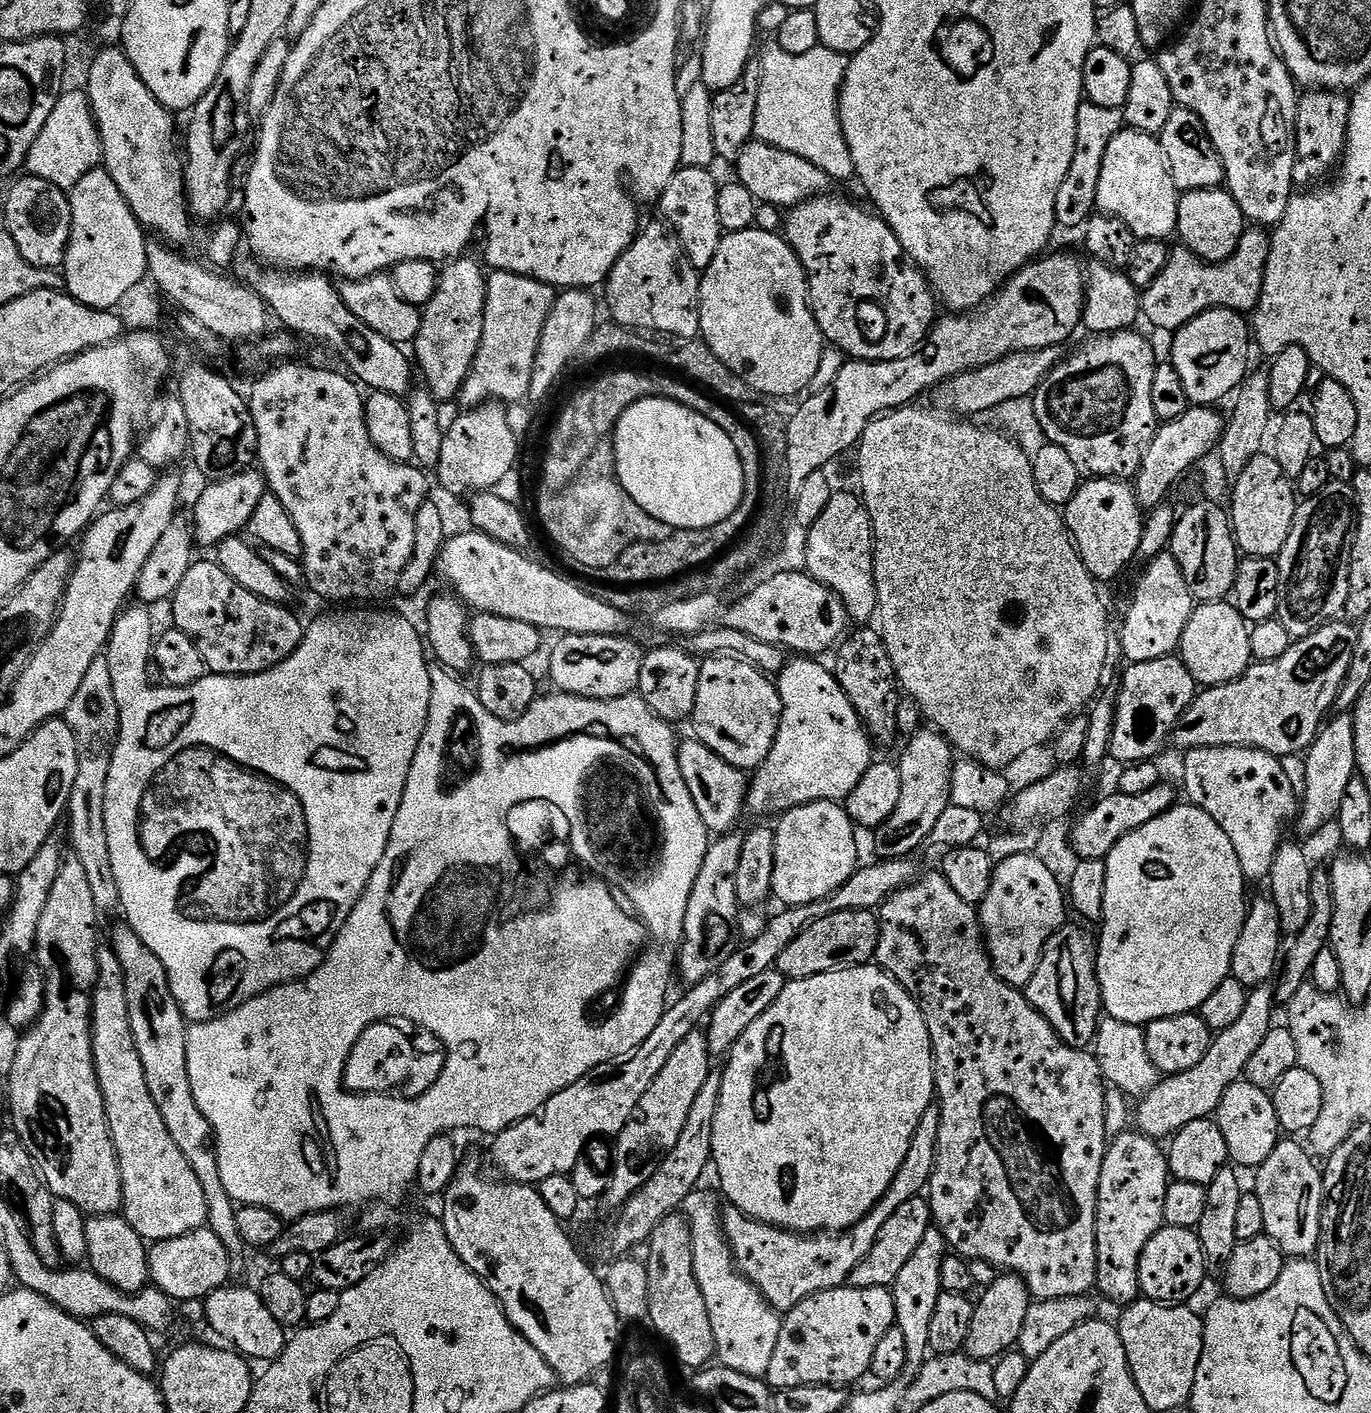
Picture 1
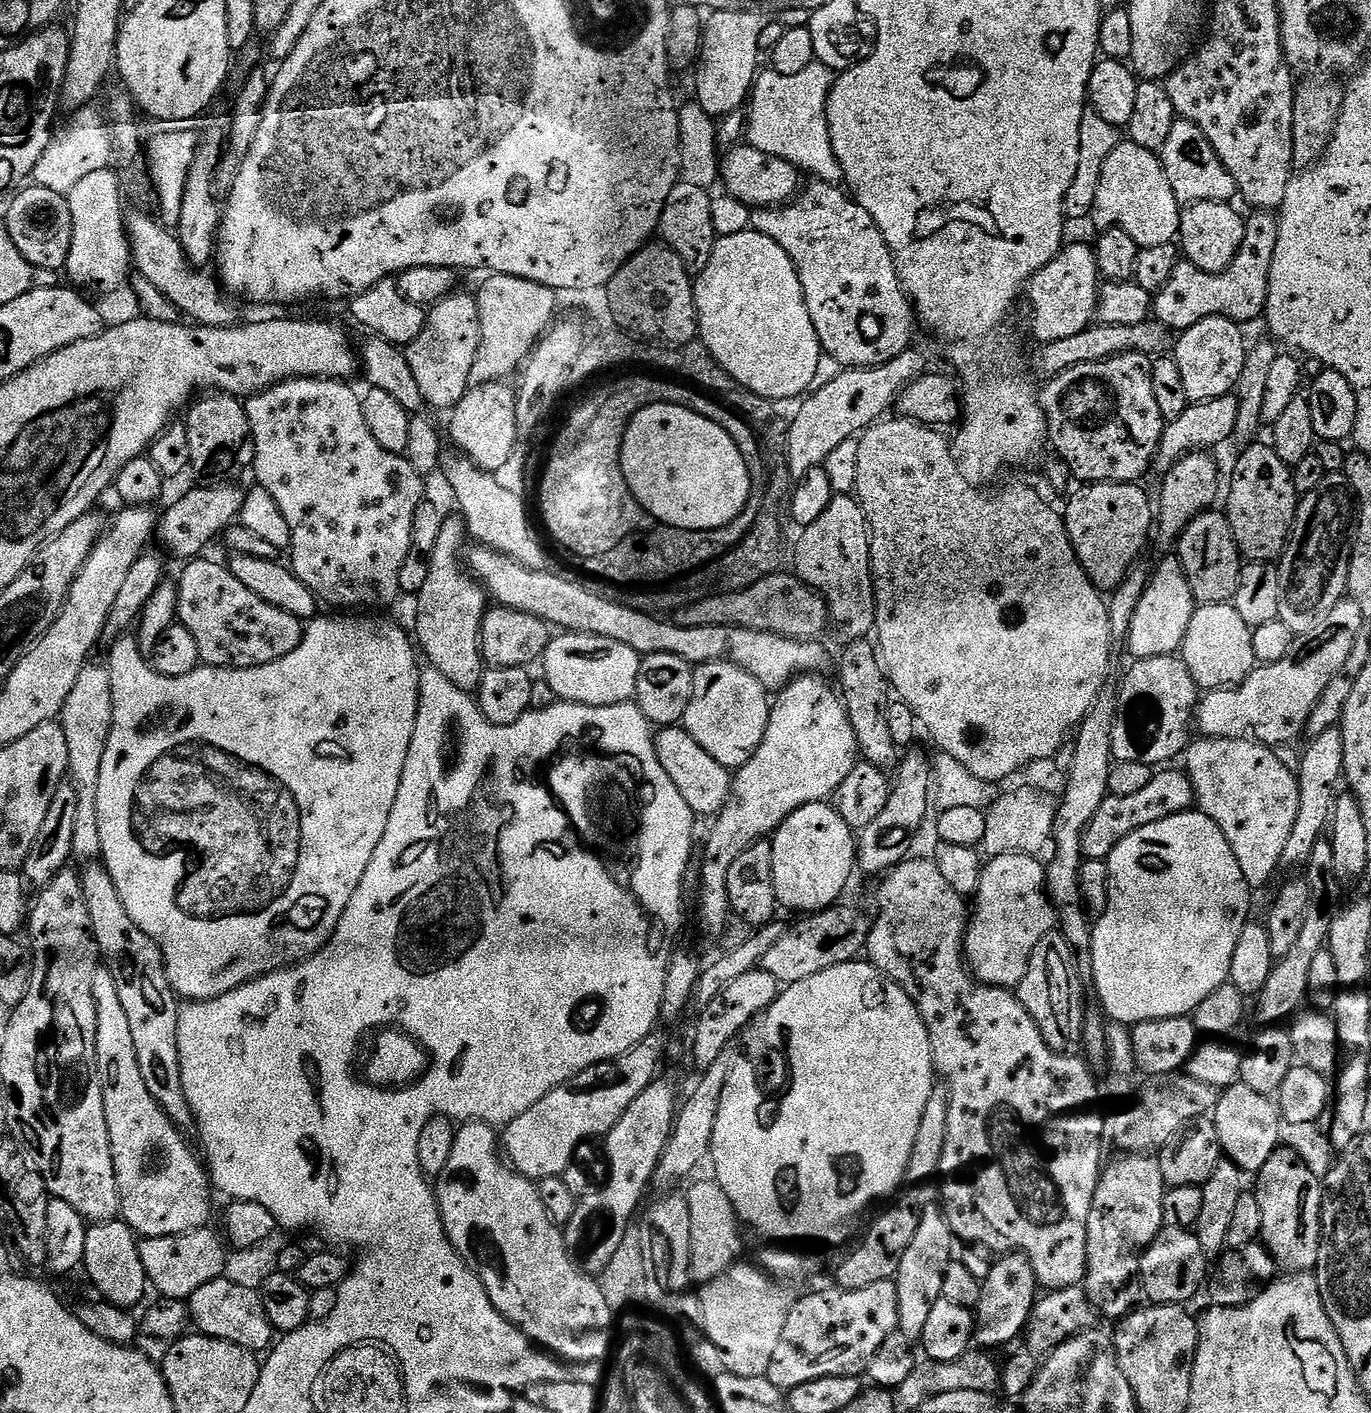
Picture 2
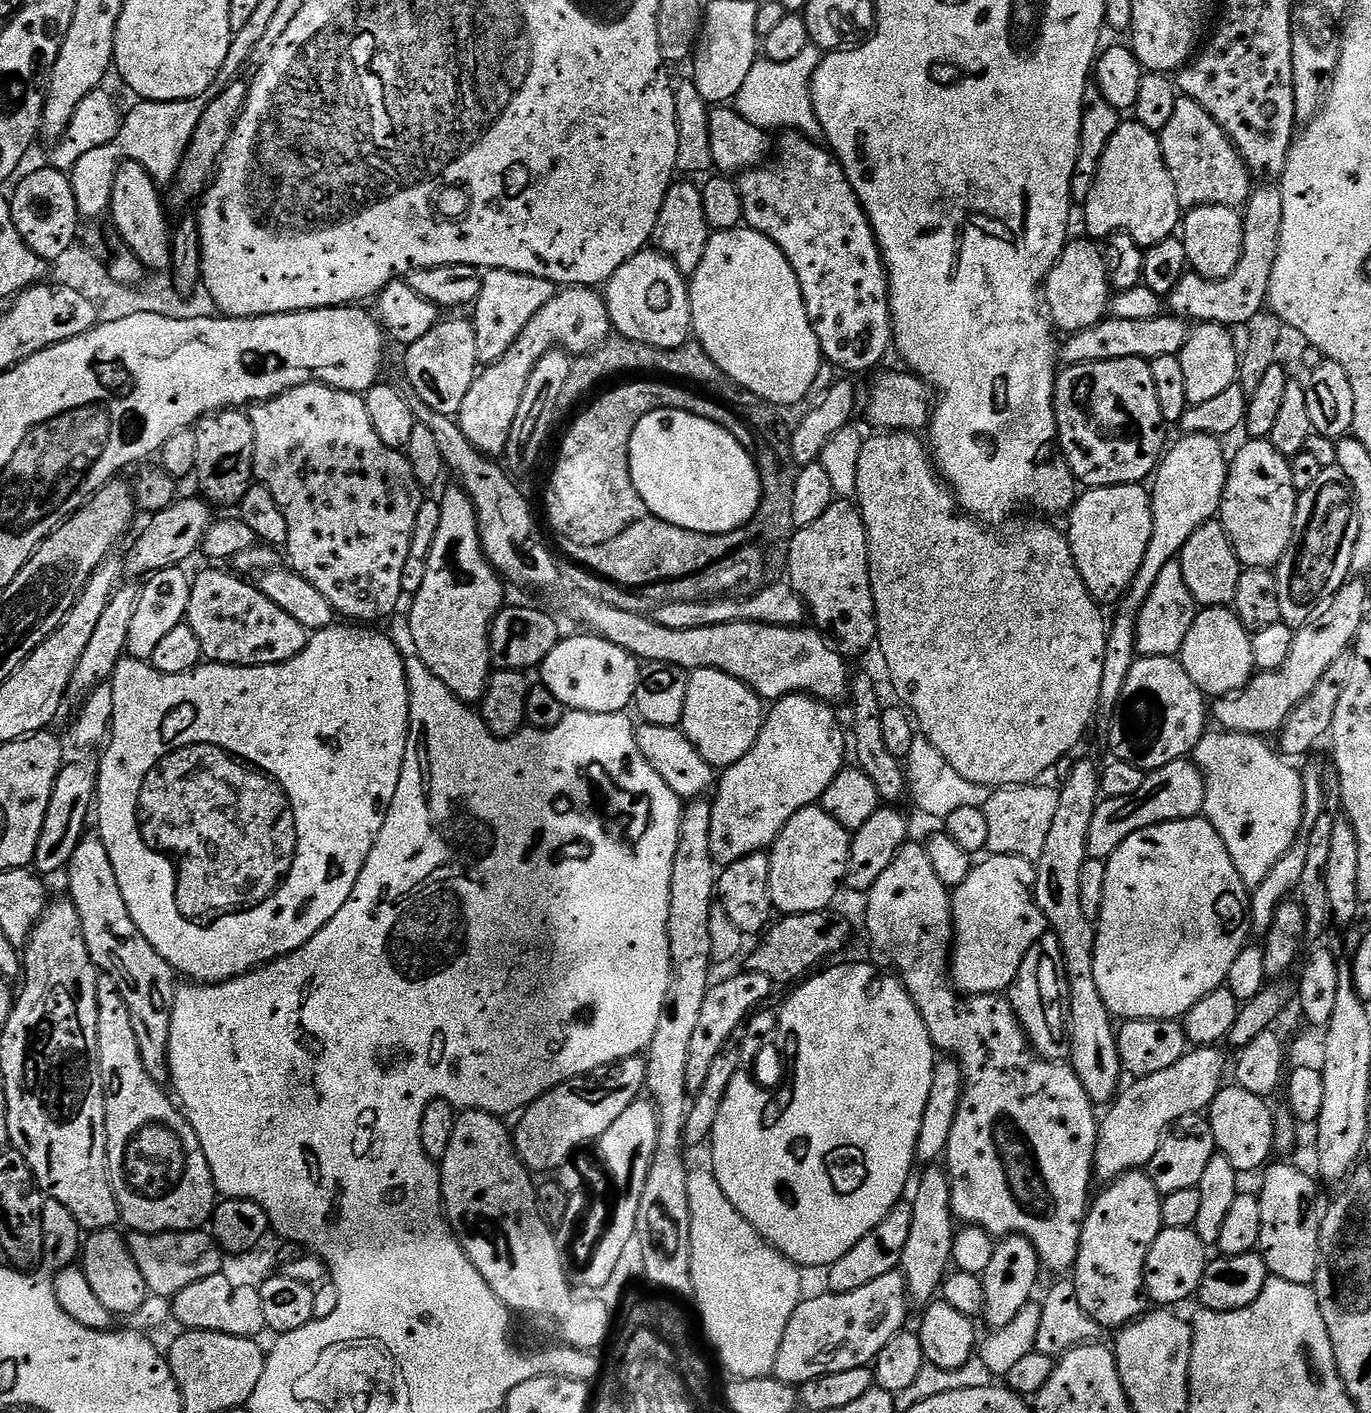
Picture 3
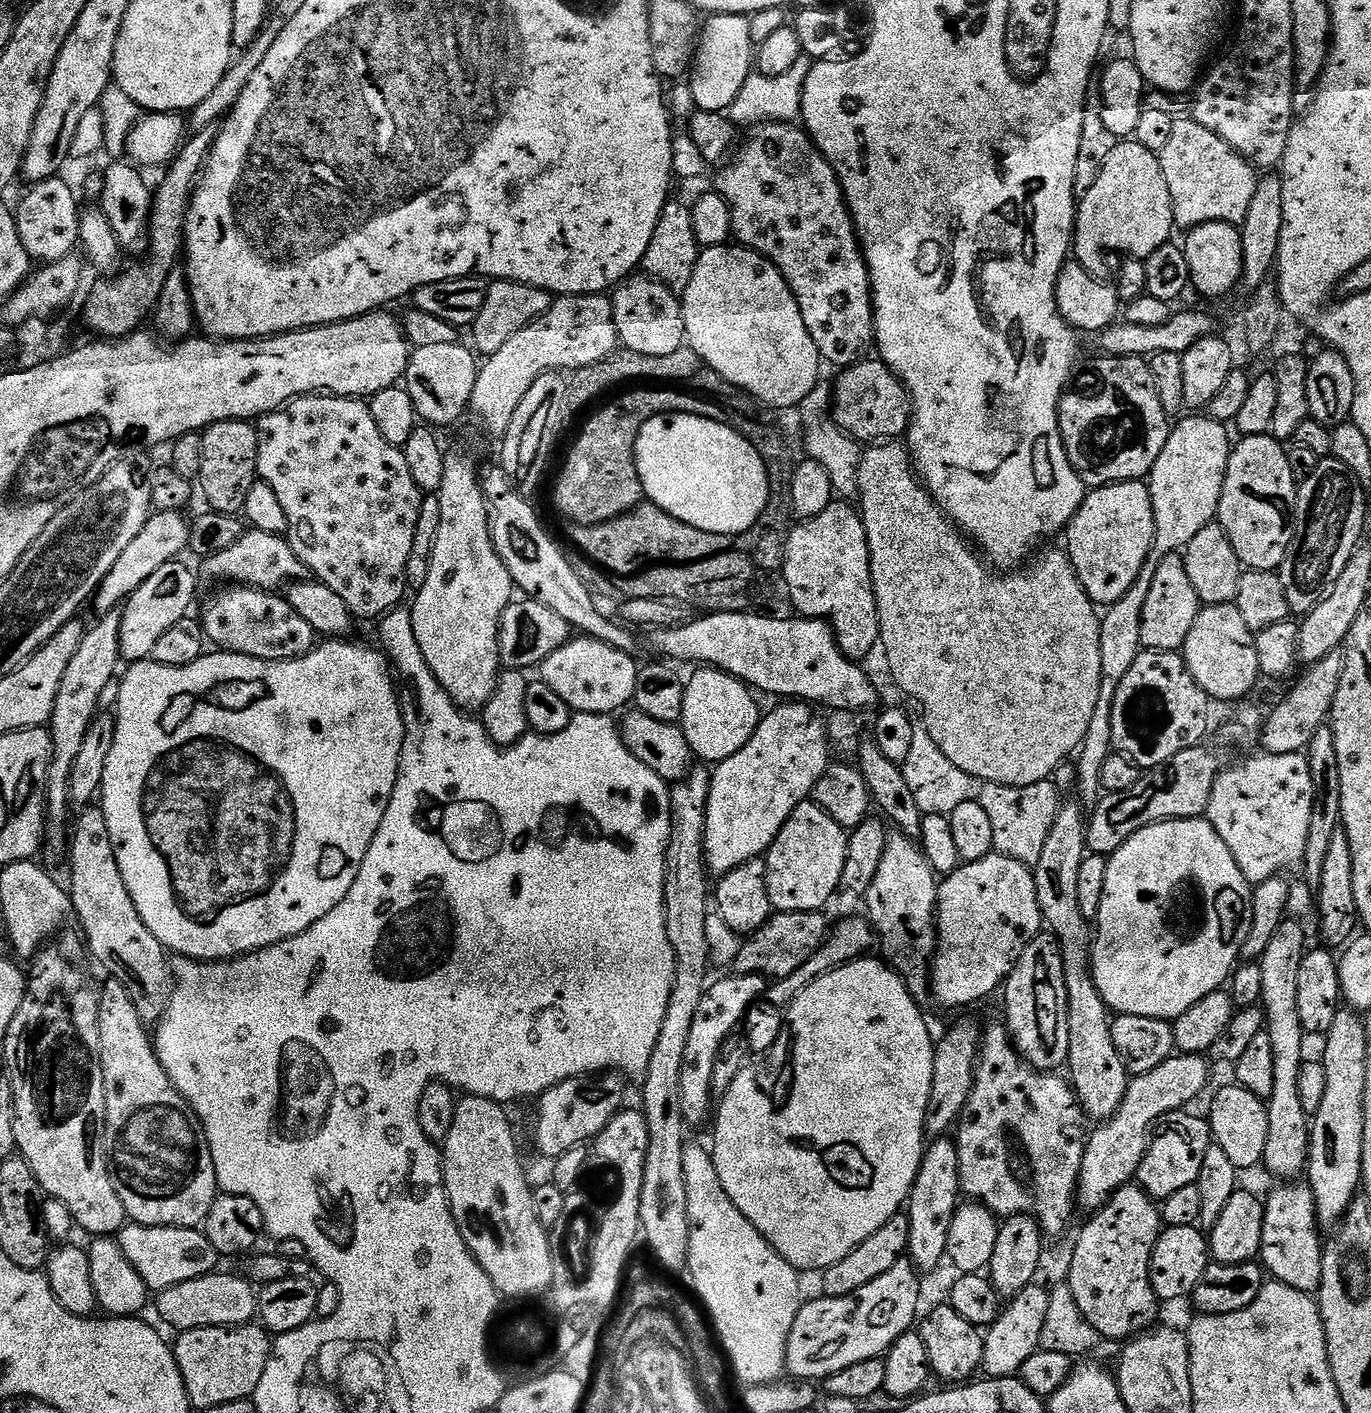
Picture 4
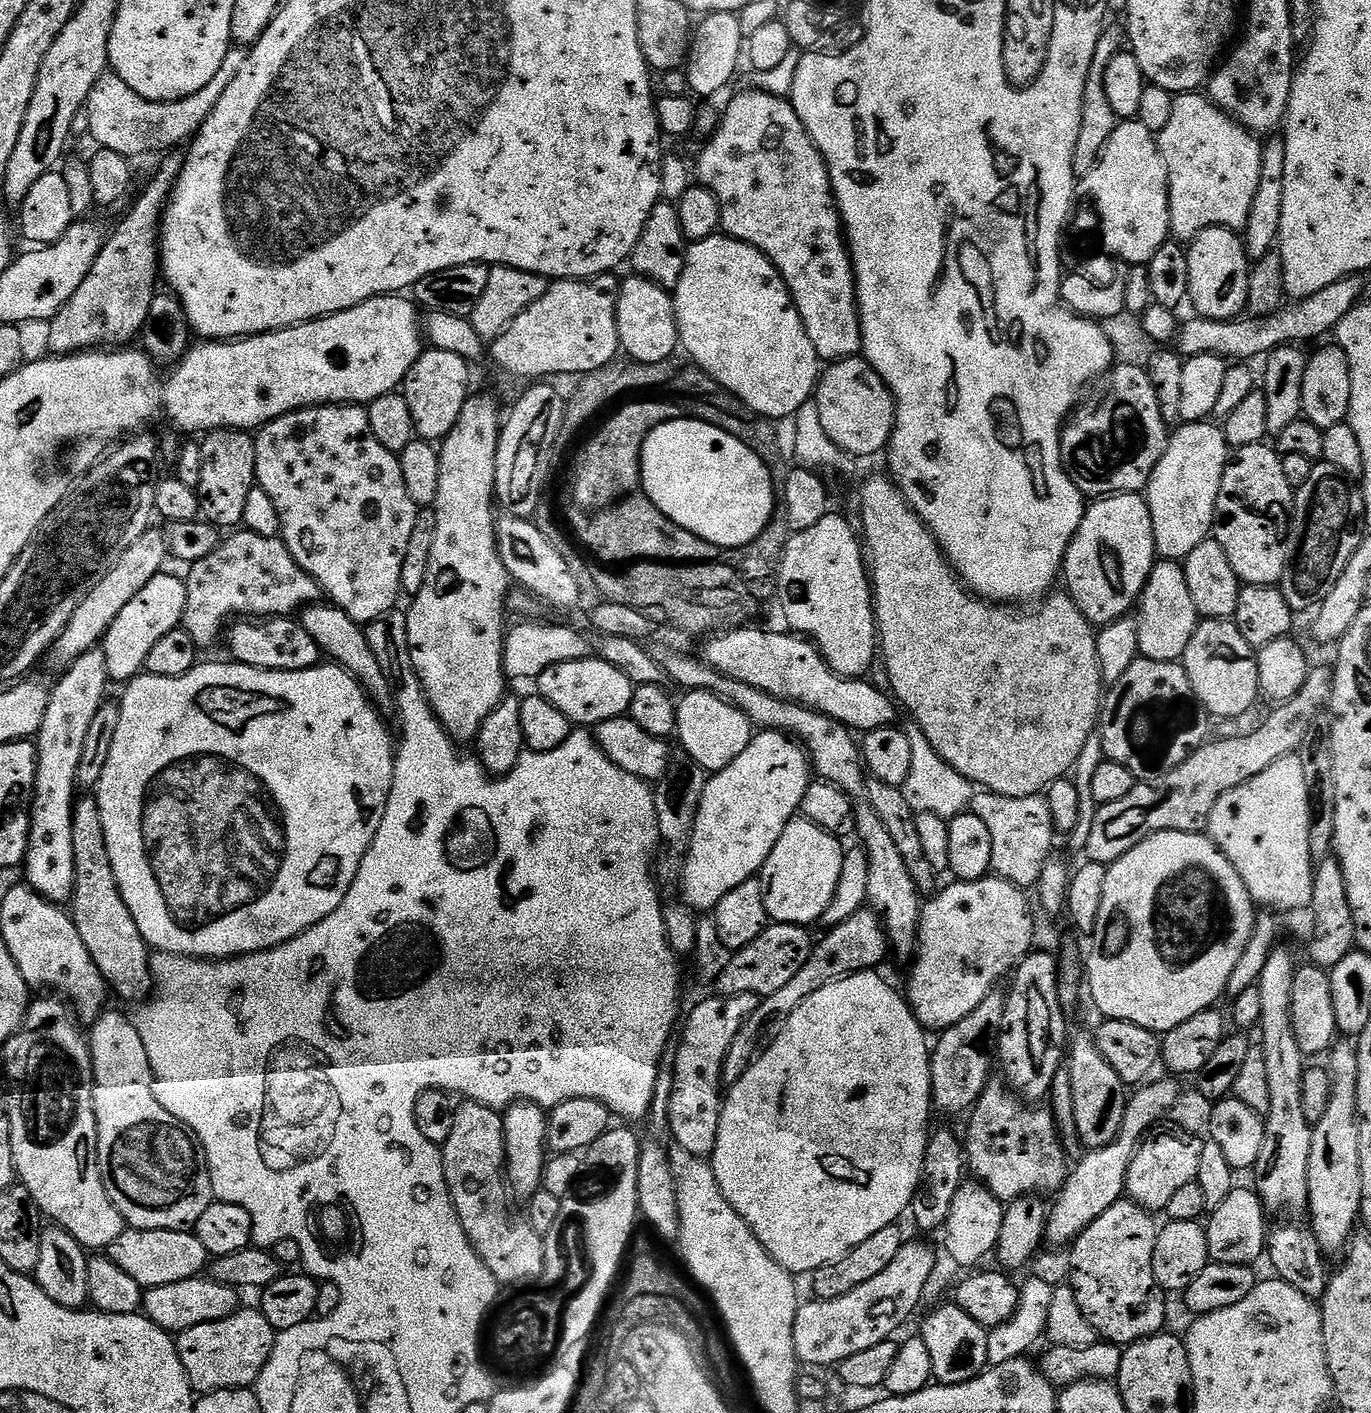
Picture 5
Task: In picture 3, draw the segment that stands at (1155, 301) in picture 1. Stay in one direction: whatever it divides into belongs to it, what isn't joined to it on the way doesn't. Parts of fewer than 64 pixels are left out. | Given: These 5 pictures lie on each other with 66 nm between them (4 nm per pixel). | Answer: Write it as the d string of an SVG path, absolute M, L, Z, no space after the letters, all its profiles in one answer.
M1260 186L1248 198L1242 212L1244 241L1242 258L1238 266L1225 280L1215 280L1207 285L1208 292L1200 292L1202 281L1195 274L1185 274L1166 297L1173 313L1180 318L1205 324L1242 324L1248 326L1255 316L1265 311L1268 303L1270 274L1274 274L1274 258L1278 258L1278 246L1282 234L1282 194L1279 187Z

